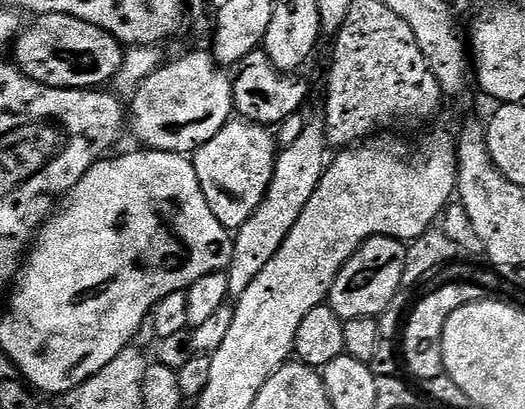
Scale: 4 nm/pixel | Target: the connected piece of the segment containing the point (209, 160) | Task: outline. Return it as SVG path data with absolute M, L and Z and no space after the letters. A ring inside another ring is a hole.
M229 120L214 140L206 140L206 144L191 155L206 204L210 204L210 212L218 216L229 232L235 232L246 224L262 204L274 176L277 155L277 135L269 127L243 120Z

